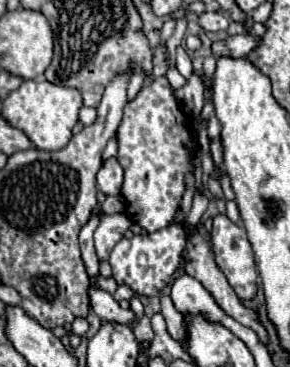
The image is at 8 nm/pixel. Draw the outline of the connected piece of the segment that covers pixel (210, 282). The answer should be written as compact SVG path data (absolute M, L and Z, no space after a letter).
M197 226L197 230L195 230L195 234L189 238L189 242L187 242L187 254L185 254L185 258L187 258L187 266L185 266L185 270L187 270L187 274L191 274L193 278L197 278L211 294L213 294L213 298L219 302L219 306L227 312L227 314L231 314L237 322L241 322L243 326L247 326L247 328L251 328L257 336L259 336L259 340L267 346L269 344L269 334L267 334L267 330L265 330L265 326L261 324L261 318L259 318L259 314L253 310L253 308L247 308L245 304L243 304L243 300L235 294L235 290L229 286L229 282L227 282L227 278L223 276L223 272L215 266L215 260L213 260L213 252L211 252L211 248L209 248L209 242L207 242L207 232L205 232L205 228L203 226Z

